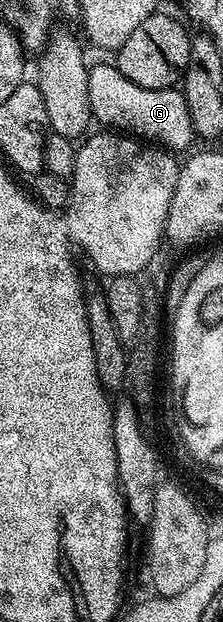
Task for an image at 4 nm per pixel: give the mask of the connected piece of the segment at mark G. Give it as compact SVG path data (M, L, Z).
M98 64L88 74L88 102L90 114L102 126L109 126L122 134L153 142L167 150L186 148L196 140L192 118L183 93L177 87L164 90L148 90L128 82L124 74L113 64Z

